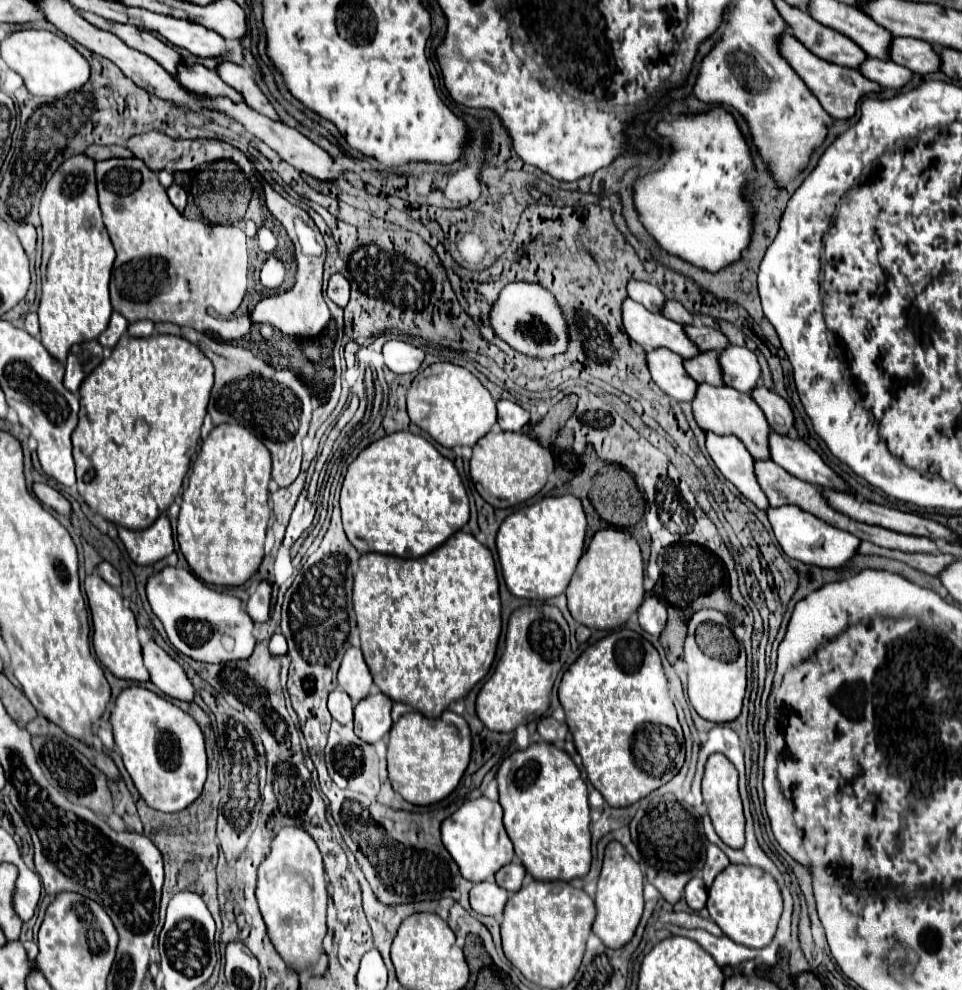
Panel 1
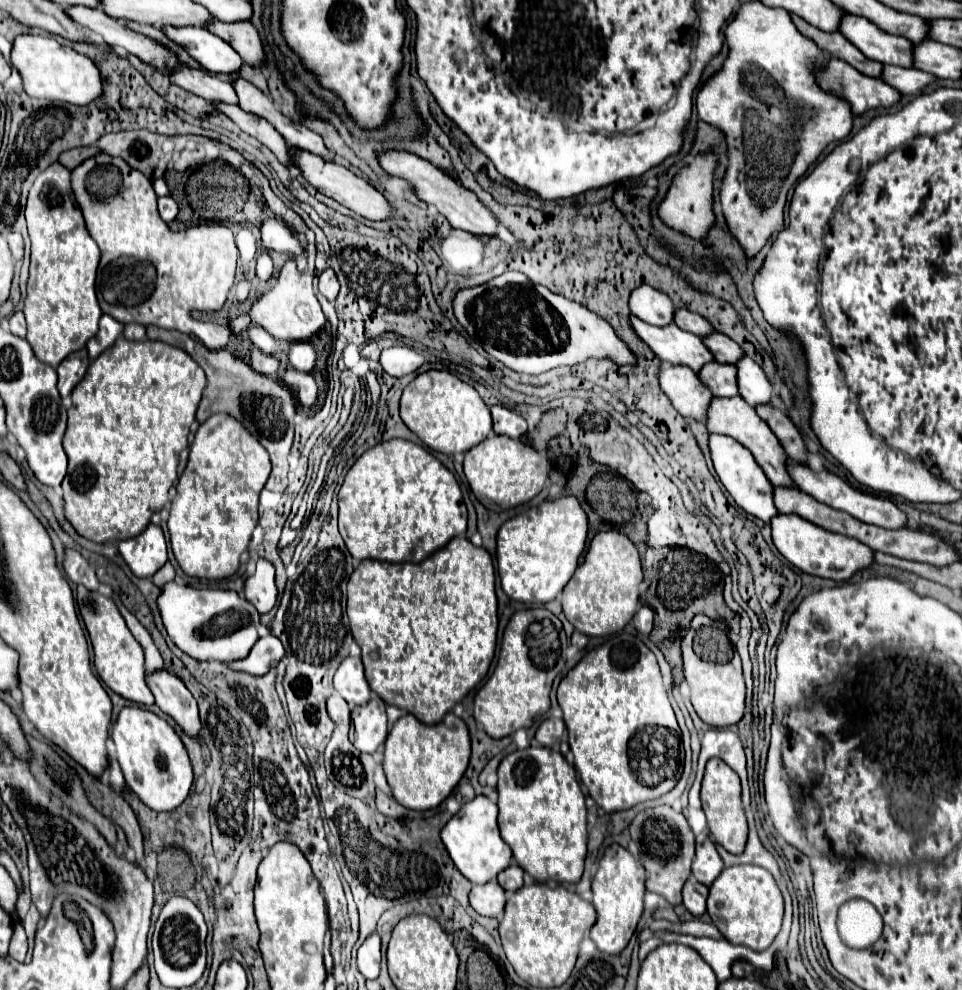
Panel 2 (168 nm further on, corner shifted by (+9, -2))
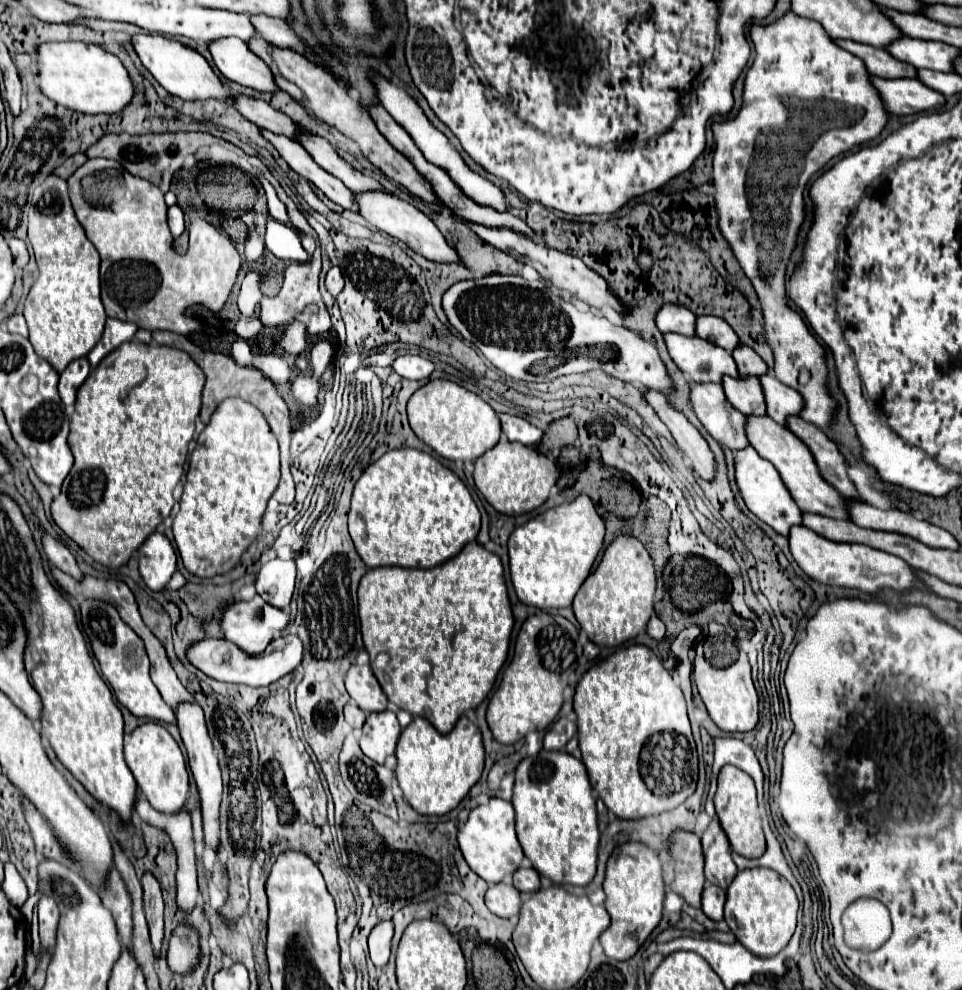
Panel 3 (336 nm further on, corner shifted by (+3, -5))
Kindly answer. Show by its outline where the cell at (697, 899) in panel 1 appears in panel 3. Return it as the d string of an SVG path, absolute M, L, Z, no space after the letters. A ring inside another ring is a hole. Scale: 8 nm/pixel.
M705 885L701 903L703 903L701 909L709 919L713 919L713 921L723 919L723 903L725 903L725 891L723 889L719 889L715 885Z

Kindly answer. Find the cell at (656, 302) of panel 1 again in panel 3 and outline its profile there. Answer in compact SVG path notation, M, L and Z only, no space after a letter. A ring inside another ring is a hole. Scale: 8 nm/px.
M665 303L659 307L655 315L657 329L661 333L681 333L681 335L695 335L693 333L693 323L695 323L695 313L691 313L683 305L673 305Z

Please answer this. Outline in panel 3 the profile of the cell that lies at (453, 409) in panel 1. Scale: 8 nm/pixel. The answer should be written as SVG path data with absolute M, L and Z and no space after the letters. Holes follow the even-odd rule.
M433 379L417 389L407 403L407 415L415 435L435 453L451 461L473 461L491 449L501 437L497 413L479 395L447 379Z

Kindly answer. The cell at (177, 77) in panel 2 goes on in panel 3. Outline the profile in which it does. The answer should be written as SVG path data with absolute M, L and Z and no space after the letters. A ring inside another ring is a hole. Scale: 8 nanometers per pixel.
M235 95L233 107L245 119L253 121L257 127L279 133L279 135L287 135L289 139L293 139L293 121L285 113L269 107L265 101L251 99L251 97L245 97L245 95Z

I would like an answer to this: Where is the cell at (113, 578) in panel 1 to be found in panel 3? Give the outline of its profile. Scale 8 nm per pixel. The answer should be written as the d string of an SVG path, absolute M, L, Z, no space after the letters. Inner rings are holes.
M45 535L43 537L43 547L45 547L45 553L47 553L51 565L55 565L57 569L61 569L63 573L67 573L67 575L71 575L75 579L83 579L85 577L83 571L79 569L77 561L75 561L75 557L71 555L71 551L63 543L59 543L51 535Z

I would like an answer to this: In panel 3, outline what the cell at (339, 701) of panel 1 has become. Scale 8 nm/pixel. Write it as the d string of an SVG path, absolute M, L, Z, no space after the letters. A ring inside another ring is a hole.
M349 701L347 705L345 705L345 709L343 709L343 713L345 713L345 721L353 727L353 729L357 729L357 727L361 727L363 725L363 721L365 721L365 715L363 715L363 711L353 703L353 701Z

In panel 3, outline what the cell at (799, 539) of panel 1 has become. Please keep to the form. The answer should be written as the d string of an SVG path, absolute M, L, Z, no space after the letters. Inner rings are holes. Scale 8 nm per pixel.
M795 525L789 531L789 549L797 565L805 571L807 577L825 583L825 585L837 585L837 587L851 587L859 589L863 593L875 593L883 587L891 587L895 591L919 587L925 589L923 583L917 581L911 567L885 551L873 549L869 545L859 543L833 543L821 535L815 535L815 531L809 531L805 525Z

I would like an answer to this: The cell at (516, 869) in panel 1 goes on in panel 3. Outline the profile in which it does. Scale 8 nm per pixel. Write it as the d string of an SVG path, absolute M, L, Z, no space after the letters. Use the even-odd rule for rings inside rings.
M517 869L513 873L513 885L519 889L519 891L525 891L525 893L531 893L531 891L537 891L539 889L539 873L535 869Z

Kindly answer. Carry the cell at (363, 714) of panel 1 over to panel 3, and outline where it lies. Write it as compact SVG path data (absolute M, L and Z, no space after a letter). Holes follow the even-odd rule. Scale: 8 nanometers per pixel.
M385 709L379 713L369 713L363 725L363 741L359 741L361 751L375 763L383 765L385 757L395 753L399 733L401 727L393 711Z

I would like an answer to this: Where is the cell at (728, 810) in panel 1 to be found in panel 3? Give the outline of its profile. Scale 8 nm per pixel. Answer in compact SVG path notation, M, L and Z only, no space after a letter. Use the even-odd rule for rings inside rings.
M725 765L719 773L719 781L717 781L717 793L715 793L715 811L719 817L719 823L733 847L735 853L741 853L741 857L761 857L765 851L765 837L763 837L763 829L761 829L761 817L759 817L759 809L757 809L757 797L755 797L755 785L753 779L733 767L733 765Z

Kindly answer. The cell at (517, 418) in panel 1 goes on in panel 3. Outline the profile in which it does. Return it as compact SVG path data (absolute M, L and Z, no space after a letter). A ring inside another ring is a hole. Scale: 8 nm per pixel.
M499 413L499 419L501 419L503 433L507 435L509 441L519 441L523 445L535 445L535 443L539 443L539 439L543 435L541 429L537 429L535 425L531 425L523 417Z

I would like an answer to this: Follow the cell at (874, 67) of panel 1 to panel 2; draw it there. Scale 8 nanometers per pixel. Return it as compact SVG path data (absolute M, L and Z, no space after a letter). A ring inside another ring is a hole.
M885 66L881 78L887 84L891 84L893 88L897 88L901 94L917 94L925 86L929 86L931 82L937 80L937 76L931 76L923 70L903 68L903 66Z

